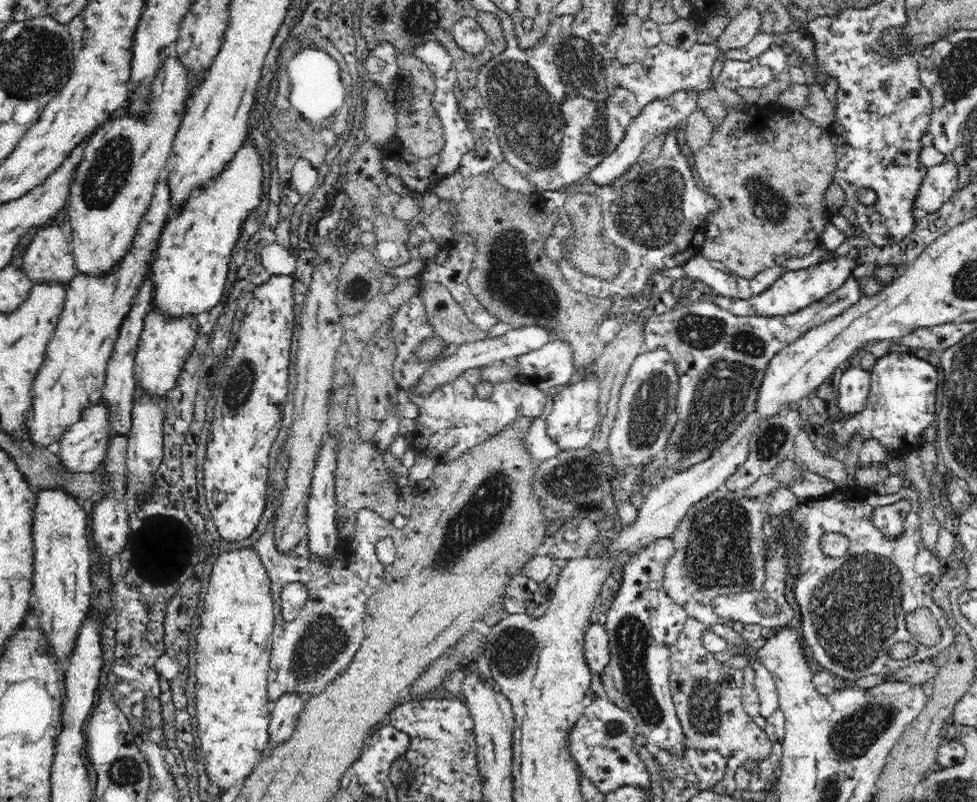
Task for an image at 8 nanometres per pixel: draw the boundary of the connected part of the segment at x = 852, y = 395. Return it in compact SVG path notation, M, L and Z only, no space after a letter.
M849 366L840 380L841 412L860 412L871 388L872 372L862 366Z

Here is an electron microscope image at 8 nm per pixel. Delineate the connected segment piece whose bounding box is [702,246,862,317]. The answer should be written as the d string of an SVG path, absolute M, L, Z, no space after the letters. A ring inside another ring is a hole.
M852 246L846 256L836 255L832 259L821 260L805 269L784 272L778 280L770 285L770 288L760 294L753 295L750 299L730 298L712 291L703 295L702 300L735 316L785 316L800 311L802 308L807 308L808 305L824 299L824 296L840 288L852 277L852 270L862 264L859 262L860 255L861 250L858 249L858 246Z

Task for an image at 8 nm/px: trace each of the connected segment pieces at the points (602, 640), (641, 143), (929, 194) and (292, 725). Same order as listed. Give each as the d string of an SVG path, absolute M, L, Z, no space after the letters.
M590 625L586 630L583 647L582 654L588 670L591 672L591 676L594 676L594 682L600 684L602 674L606 672L611 661L611 648L604 625Z
M680 88L669 96L658 98L656 101L640 108L640 112L630 120L630 124L626 127L620 144L614 148L612 154L606 156L598 166L595 166L588 173L589 180L596 184L608 184L616 176L626 172L630 166L641 161L640 154L642 154L649 141L657 135L663 136L673 125L678 125L685 117L688 117L698 107L700 96L702 96L702 90L698 88Z
M950 158L927 168L919 198L918 212L934 212L958 190L958 166Z
M296 695L283 696L271 708L271 719L268 722L268 742L266 742L266 751L268 755L272 748L286 742L296 728L297 718L304 710L307 701L296 698Z

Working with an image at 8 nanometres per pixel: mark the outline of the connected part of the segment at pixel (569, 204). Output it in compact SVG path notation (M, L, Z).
M571 192L564 205L572 222L571 234L560 240L562 255L571 262L572 268L580 273L596 278L598 281L610 282L618 278L628 262L628 252L605 235L602 206L597 194L589 192Z

